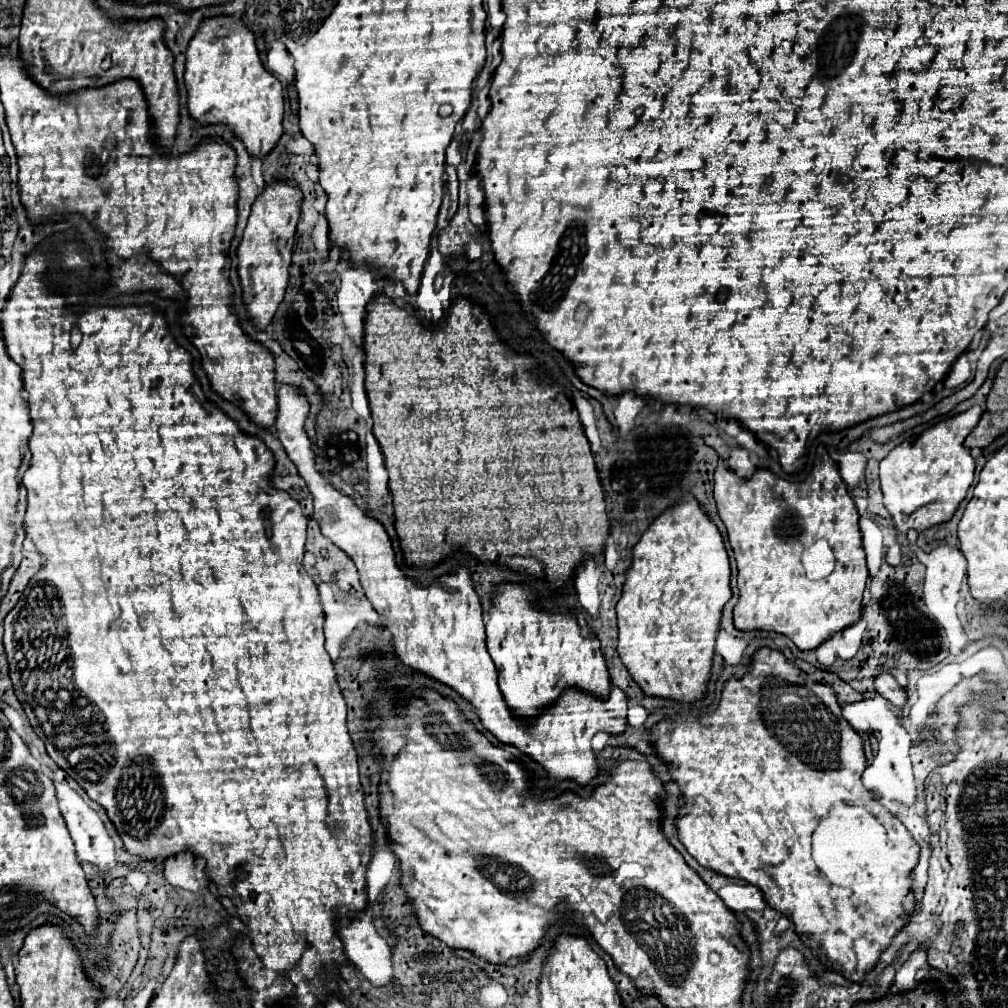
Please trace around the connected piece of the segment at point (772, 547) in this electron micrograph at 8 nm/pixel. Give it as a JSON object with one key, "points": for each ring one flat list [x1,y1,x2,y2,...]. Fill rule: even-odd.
{"points":[[724,462,714,470,714,500,728,530,728,540,738,566,740,600,734,606,734,626,738,630,774,630,792,638,800,650,812,650,832,634,848,628,860,618,862,592,868,568,858,530,858,510,848,486,842,482,835,464,817,463,800,484,782,480,768,468,758,468,750,478,740,478],[818,538,826,538,834,550,834,570,824,580,808,580,800,562,802,552]]}

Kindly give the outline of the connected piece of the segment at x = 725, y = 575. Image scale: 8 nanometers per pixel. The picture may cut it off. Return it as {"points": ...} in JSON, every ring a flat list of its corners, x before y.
{"points":[[686,494,686,498,682,498,682,502,678,502,678,506,670,506,670,510,666,510,666,514,658,516,648,530,640,536,640,540,636,542,636,546,632,548,632,564,626,570,626,580,622,586,622,596,616,604,616,614,618,614,618,654,624,662,624,666,630,670,632,678,642,686,644,694,650,696,664,696,664,698,672,698,676,702,692,702,698,700,704,692,706,692,706,682,710,678,710,664,712,664,712,656,714,656,714,640,716,640,716,632,720,628,720,614,722,614,722,606,730,600,732,590,730,590,730,564,728,564,728,554,722,542,722,536,716,528,716,524,710,520,710,516,704,512,704,508,700,506,700,502,694,498,694,494]]}

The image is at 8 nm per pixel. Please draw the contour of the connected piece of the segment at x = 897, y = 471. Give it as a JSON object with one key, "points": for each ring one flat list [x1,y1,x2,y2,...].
{"points":[[972,406,962,414,950,416,946,420,936,422,934,426,926,428,918,438,914,440,904,440,896,448,890,450,890,454,880,462,880,480,882,480,882,494,884,494,884,506,894,518,894,524,898,532,906,534,910,528,914,530,926,530,934,524,948,522,952,514,956,512,958,504,966,498,966,490,974,480,974,468,976,462,970,454,970,448,964,446,964,438,970,434,970,430,978,424,982,414,980,406]]}

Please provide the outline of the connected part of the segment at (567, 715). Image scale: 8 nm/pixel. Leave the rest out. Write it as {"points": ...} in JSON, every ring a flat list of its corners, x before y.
{"points":[[282,384,278,388,278,438,314,496,314,518,320,524,322,534,356,562,362,588,374,610,384,616,384,626,394,636,394,650,400,662,452,686,462,698,474,704,486,730,490,730,500,742,514,744,520,752,540,762,552,780,574,778,580,784,588,784,598,774,590,740,600,730,610,734,624,732,628,710,626,694,614,684,610,686,608,698,594,698,594,694,582,694,574,688,562,690,558,700,554,700,554,706,546,706,534,722,518,722,498,690,498,674,486,650,482,606,472,586,470,570,458,566,454,572,442,574,428,586,408,578,396,562,392,540,382,522,368,516,356,504,354,496,342,494,332,484,330,474,316,470,316,454,306,432,308,414,310,402,306,394,298,386]]}

